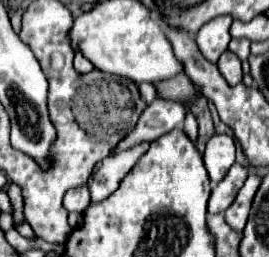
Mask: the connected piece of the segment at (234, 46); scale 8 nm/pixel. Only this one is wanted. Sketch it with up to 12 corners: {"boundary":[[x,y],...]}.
{"boundary":[[233,38],[229,50],[233,50],[241,60],[249,56],[249,40]]}

